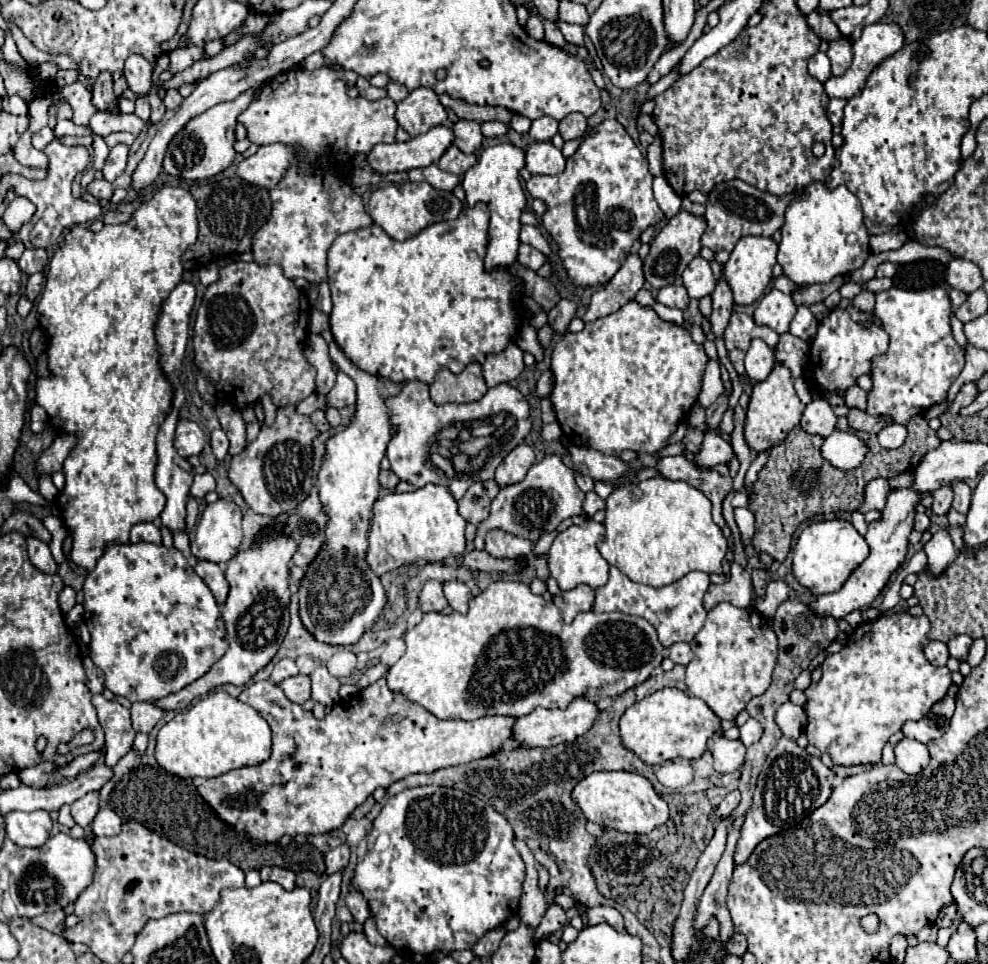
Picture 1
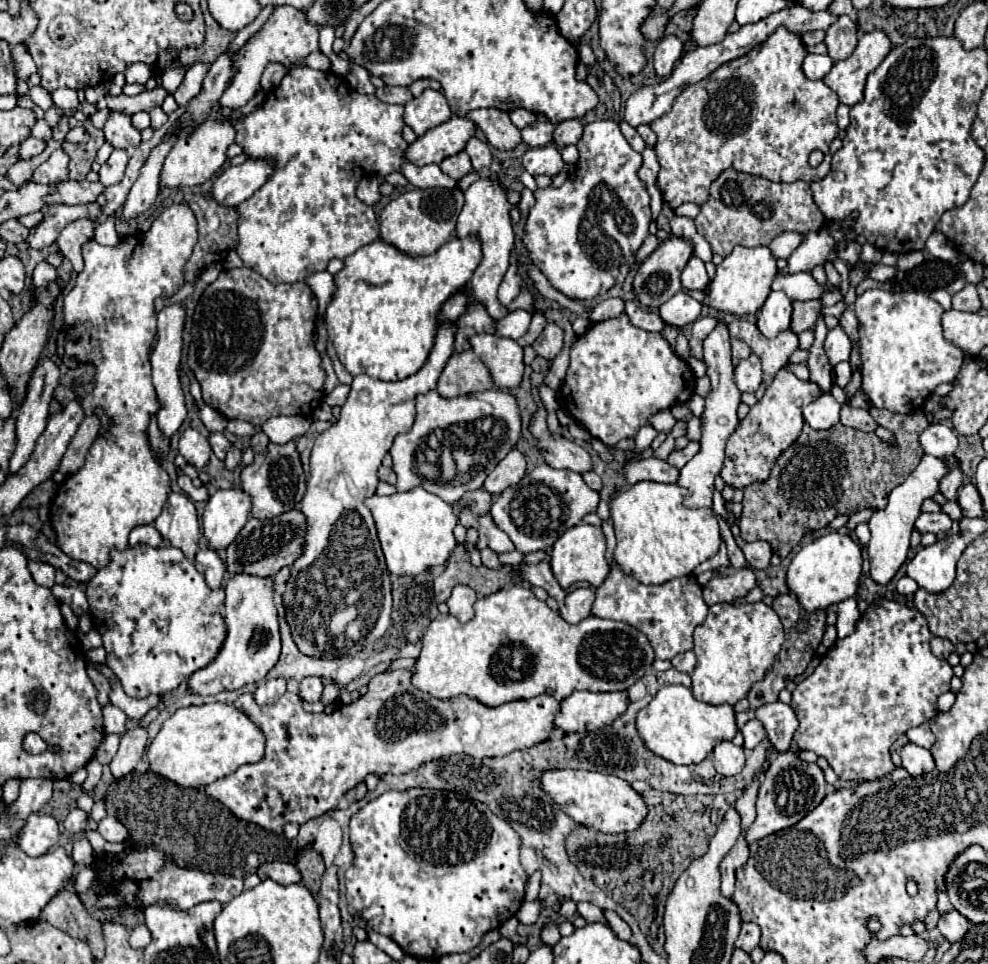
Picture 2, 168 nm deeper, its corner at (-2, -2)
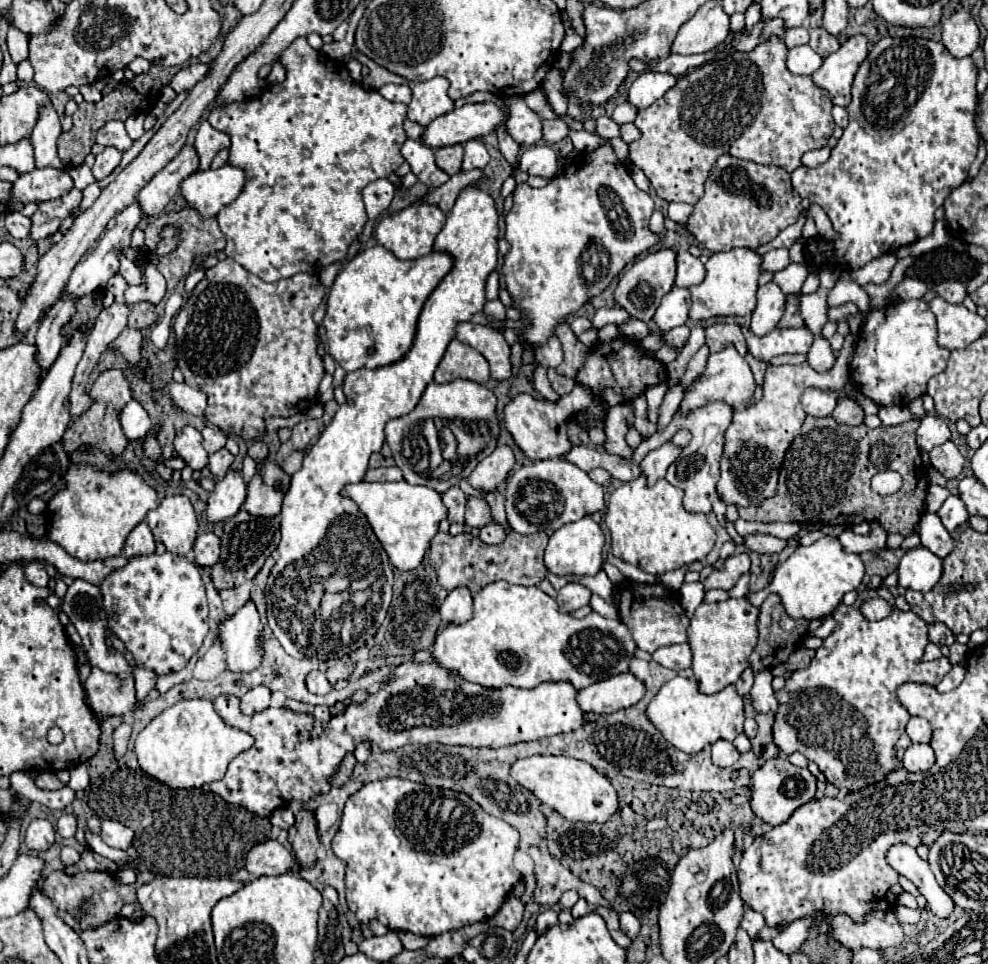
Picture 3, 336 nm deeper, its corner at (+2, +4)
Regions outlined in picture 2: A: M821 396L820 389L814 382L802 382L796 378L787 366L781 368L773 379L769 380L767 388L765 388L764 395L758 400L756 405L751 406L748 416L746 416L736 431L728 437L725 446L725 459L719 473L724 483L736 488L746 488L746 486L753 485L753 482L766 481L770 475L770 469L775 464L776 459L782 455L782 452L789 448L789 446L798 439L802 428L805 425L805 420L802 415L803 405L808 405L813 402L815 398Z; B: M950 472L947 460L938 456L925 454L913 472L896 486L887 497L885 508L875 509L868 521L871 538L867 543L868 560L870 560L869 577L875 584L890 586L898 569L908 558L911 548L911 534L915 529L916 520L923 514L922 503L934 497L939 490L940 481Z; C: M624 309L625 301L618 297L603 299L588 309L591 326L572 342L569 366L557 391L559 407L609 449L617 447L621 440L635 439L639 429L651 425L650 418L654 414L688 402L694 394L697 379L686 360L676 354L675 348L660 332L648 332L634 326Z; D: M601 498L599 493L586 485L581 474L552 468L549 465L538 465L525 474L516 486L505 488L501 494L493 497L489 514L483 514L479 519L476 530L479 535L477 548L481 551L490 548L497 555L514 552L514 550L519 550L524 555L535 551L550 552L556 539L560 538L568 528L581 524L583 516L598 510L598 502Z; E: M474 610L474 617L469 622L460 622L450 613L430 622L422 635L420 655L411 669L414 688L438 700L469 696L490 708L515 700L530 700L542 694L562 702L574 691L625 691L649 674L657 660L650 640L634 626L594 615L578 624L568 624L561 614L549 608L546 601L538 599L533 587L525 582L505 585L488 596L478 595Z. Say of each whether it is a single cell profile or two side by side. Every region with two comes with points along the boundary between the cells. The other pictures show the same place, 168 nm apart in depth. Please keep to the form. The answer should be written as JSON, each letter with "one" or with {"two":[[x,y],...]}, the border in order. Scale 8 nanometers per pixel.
{"A":"one","B":"one","C":{"two":[[623,312],[617,316],[591,323]]},"D":{"two":[[489,513],[489,516],[507,535],[516,549]]},"E":"one"}

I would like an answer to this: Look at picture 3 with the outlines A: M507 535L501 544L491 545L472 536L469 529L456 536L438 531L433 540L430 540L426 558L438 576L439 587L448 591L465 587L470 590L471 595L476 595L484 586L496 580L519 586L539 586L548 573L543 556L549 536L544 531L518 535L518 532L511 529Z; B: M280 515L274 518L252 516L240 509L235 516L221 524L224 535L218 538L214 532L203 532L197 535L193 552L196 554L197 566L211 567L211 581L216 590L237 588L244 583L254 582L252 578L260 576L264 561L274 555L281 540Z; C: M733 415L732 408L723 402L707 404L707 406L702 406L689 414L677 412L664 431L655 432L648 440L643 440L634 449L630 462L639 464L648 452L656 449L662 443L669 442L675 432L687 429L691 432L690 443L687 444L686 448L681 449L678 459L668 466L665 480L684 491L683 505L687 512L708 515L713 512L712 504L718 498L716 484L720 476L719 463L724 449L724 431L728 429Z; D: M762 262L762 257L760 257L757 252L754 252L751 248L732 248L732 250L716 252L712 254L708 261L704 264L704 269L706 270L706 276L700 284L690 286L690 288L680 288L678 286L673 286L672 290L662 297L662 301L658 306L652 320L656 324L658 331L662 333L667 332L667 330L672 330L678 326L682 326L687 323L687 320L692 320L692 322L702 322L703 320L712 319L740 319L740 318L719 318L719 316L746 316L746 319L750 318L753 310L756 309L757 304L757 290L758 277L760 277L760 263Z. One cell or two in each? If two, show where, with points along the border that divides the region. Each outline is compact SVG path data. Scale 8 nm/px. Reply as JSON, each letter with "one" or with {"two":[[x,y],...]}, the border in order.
{"A":"one","B":{"two":[[221,538],[218,559],[210,566]]},"C":"one","D":{"two":[[687,289],[689,292],[689,319]]}}

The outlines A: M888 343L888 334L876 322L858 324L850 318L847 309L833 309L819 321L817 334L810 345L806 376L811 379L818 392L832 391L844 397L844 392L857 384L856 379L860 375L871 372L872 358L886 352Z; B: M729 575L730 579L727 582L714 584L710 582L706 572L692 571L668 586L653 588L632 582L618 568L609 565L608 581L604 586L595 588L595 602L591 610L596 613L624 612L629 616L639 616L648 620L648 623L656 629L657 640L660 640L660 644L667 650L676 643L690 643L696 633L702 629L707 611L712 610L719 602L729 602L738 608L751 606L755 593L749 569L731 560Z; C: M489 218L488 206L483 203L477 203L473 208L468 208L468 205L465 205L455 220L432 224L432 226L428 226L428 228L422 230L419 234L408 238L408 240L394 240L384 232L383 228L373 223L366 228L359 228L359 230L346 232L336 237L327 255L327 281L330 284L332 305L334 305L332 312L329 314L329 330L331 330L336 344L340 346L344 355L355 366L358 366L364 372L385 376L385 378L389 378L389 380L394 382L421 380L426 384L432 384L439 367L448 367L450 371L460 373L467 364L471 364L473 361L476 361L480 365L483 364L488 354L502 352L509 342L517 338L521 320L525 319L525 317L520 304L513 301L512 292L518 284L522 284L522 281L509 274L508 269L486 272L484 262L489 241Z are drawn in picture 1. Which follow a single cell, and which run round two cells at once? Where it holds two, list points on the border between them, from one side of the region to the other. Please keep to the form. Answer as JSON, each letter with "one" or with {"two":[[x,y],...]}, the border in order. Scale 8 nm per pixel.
{"A":"one","B":{"two":[[710,582],[702,597],[702,604],[707,610]]},"C":"one"}

